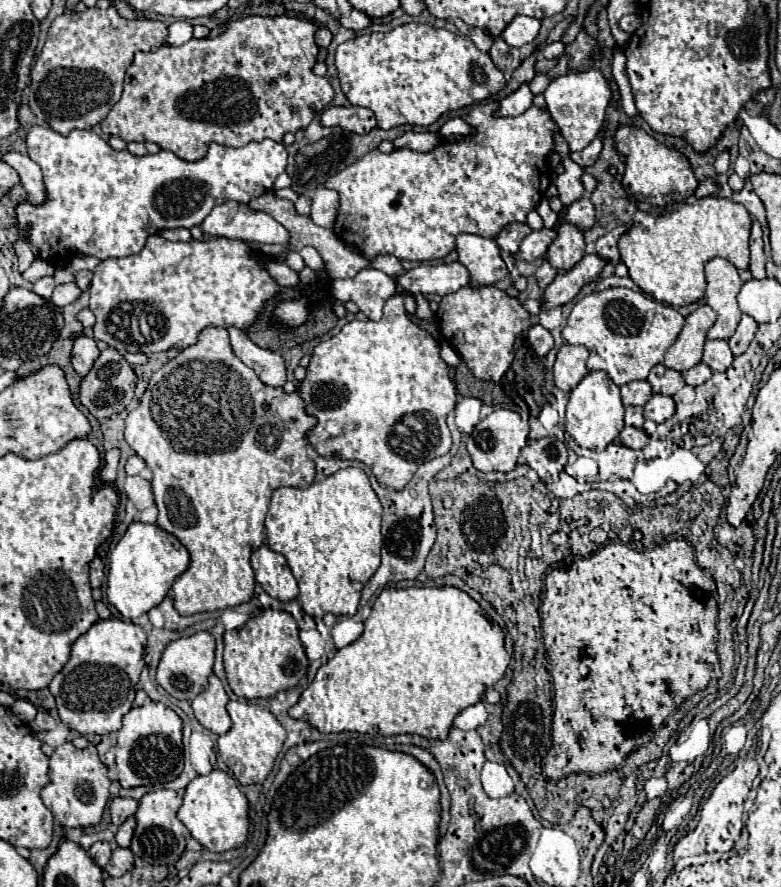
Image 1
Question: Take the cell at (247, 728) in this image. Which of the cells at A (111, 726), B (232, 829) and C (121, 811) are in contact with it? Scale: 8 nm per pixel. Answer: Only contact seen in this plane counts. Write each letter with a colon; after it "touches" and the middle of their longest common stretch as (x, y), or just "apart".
A: apart
B: touches (235, 778)
C: apart

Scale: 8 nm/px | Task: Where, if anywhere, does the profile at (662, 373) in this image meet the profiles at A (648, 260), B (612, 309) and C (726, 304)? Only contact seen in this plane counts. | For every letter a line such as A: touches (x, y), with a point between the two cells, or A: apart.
A: apart
B: touches (652, 368)
C: apart

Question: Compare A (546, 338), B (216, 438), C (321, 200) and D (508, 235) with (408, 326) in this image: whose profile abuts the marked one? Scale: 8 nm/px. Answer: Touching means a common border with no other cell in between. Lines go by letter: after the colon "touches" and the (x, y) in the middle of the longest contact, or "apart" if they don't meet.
A: apart
B: touches (307, 413)
C: apart
D: apart

